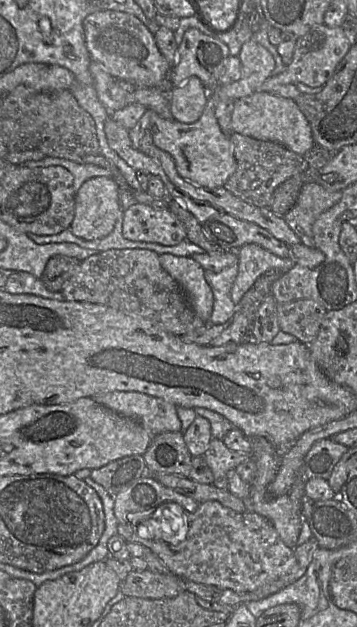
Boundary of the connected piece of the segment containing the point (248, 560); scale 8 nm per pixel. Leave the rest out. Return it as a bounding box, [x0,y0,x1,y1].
[117,500,297,593]

